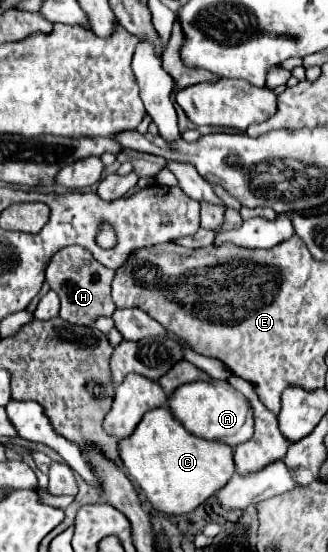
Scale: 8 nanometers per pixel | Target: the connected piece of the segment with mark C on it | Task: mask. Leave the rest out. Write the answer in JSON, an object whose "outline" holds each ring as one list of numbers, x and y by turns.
{"outline":[[167,407,143,415,133,435,119,441,119,455,125,471,135,479,153,509,163,513,189,513,213,497,233,477,233,447,191,435]]}

